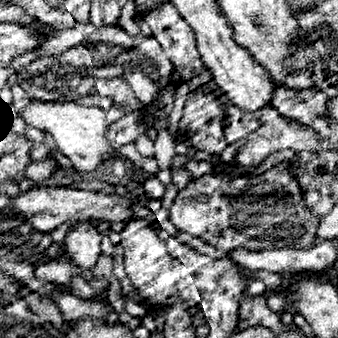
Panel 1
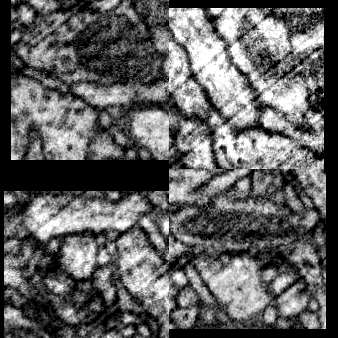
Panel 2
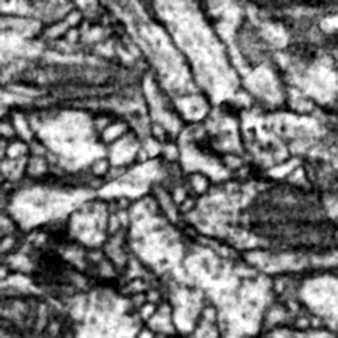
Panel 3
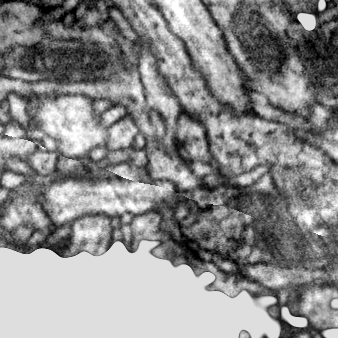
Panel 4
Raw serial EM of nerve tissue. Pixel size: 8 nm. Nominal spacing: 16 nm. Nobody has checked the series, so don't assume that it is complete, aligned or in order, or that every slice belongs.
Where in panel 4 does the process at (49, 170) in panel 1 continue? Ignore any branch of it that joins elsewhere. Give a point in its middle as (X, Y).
(46, 163)

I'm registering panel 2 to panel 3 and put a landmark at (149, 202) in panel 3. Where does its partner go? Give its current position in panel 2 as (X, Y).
(137, 235)

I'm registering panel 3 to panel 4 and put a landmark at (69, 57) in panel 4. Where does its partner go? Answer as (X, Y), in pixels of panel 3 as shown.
(72, 72)

